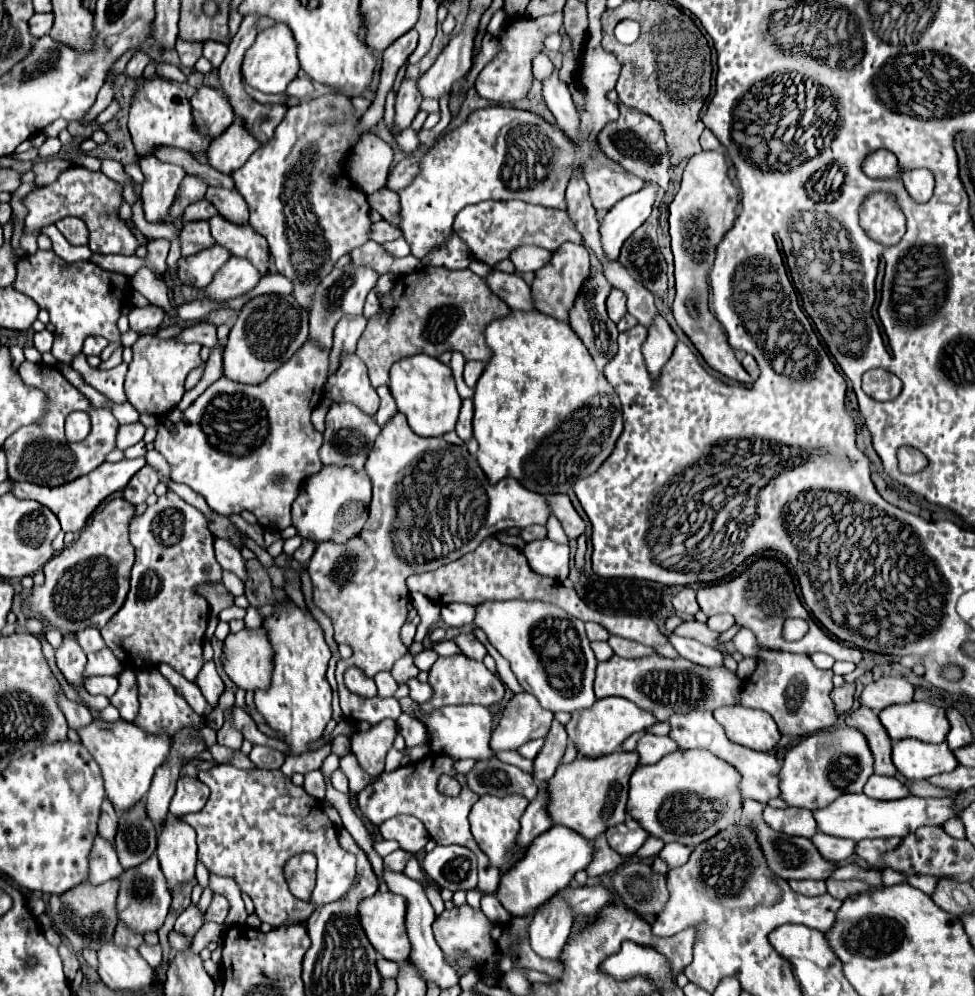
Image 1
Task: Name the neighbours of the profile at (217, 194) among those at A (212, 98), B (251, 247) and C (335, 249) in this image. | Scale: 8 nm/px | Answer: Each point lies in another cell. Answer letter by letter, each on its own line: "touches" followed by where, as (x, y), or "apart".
A: apart
B: touches (230, 221)
C: touches (246, 203)

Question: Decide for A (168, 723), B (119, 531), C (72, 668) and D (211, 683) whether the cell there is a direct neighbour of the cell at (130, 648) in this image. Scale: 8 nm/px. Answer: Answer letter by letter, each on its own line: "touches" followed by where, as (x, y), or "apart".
A: touches (146, 668)
B: touches (129, 573)
C: apart
D: touches (198, 672)

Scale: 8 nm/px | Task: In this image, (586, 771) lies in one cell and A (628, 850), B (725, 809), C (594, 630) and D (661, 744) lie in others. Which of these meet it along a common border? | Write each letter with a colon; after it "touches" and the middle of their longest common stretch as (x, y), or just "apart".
A: touches (616, 825)
B: touches (628, 790)
C: apart
D: touches (637, 757)

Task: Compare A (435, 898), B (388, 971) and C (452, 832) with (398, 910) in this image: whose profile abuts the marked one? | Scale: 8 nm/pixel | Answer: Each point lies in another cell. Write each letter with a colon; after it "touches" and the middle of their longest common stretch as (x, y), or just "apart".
A: apart
B: touches (387, 959)
C: apart

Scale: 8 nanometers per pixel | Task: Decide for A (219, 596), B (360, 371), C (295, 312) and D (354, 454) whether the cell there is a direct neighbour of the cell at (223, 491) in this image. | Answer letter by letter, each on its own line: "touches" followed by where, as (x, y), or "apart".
A: apart
B: touches (324, 385)
C: touches (269, 375)
D: touches (319, 449)

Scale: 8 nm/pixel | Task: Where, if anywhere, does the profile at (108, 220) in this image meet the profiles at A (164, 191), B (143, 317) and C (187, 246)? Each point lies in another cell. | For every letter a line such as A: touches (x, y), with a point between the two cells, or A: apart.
A: apart
B: apart
C: apart

